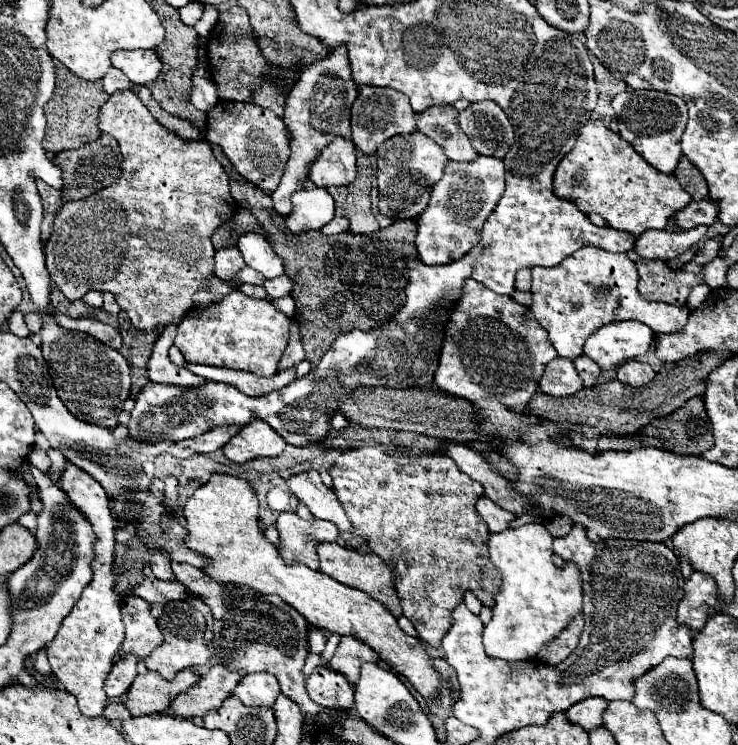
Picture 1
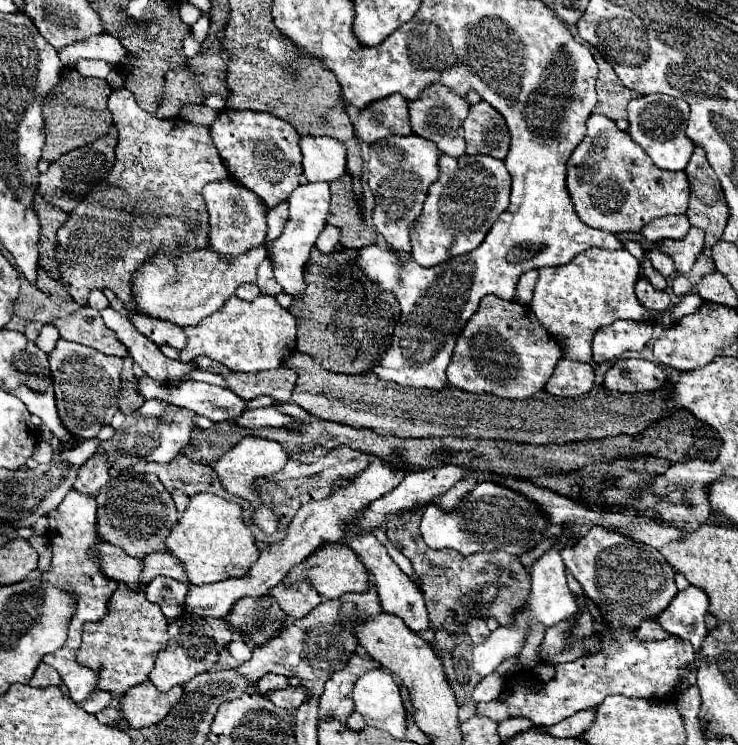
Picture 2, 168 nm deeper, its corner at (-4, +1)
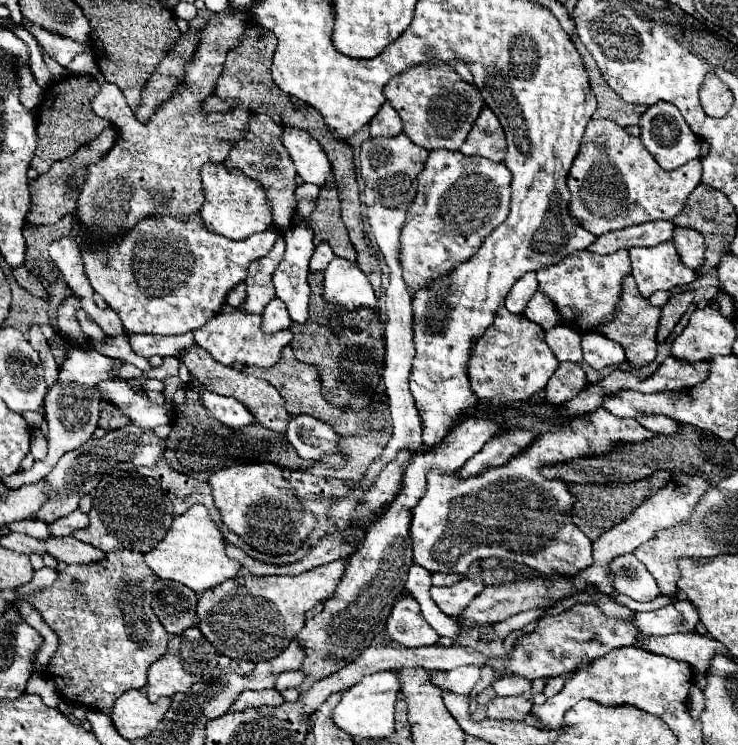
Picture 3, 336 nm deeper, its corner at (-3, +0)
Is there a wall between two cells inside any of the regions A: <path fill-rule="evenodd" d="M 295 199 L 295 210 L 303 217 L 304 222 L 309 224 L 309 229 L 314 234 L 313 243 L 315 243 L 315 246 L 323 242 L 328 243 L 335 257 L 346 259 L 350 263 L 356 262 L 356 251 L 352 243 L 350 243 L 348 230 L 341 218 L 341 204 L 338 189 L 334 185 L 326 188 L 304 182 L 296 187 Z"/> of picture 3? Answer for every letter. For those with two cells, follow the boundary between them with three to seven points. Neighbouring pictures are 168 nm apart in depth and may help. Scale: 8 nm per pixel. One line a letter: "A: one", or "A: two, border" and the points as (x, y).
A: two, border (321, 187), (314, 207), (308, 218), (304, 221)

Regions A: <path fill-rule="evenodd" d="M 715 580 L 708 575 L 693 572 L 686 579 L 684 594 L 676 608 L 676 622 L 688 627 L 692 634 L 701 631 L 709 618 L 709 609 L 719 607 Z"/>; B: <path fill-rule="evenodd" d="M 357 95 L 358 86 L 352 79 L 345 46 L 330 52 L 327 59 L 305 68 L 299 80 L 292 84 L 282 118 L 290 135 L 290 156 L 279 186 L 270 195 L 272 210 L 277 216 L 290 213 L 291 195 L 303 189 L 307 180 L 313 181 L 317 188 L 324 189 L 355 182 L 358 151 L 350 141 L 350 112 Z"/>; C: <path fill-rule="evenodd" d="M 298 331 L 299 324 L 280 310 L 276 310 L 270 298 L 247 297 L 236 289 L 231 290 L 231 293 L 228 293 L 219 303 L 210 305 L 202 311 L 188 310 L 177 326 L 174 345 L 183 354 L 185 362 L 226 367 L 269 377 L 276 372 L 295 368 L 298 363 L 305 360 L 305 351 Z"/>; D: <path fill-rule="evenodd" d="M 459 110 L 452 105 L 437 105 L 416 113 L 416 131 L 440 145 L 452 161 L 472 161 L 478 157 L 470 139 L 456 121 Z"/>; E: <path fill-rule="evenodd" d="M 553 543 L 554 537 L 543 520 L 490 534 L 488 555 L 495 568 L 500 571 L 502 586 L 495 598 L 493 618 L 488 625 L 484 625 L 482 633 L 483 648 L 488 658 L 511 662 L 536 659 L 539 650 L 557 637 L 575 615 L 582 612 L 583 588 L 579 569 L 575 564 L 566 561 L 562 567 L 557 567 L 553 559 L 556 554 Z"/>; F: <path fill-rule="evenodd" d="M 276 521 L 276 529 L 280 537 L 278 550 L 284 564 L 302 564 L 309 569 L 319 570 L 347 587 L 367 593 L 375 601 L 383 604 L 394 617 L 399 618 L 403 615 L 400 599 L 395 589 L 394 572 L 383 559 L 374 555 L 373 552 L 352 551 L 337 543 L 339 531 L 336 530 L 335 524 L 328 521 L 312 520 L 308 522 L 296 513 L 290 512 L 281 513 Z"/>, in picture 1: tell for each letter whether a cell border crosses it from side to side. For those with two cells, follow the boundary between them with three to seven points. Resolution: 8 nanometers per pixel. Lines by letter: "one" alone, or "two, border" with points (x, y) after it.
A: one
B: two, border (349, 140), (342, 136), (333, 138), (310, 163), (307, 169), (308, 179)
C: two, border (292, 319), (288, 342), (276, 366), (277, 371)
D: one
E: one
F: two, border (335, 542), (321, 541), (315, 547), (318, 569)

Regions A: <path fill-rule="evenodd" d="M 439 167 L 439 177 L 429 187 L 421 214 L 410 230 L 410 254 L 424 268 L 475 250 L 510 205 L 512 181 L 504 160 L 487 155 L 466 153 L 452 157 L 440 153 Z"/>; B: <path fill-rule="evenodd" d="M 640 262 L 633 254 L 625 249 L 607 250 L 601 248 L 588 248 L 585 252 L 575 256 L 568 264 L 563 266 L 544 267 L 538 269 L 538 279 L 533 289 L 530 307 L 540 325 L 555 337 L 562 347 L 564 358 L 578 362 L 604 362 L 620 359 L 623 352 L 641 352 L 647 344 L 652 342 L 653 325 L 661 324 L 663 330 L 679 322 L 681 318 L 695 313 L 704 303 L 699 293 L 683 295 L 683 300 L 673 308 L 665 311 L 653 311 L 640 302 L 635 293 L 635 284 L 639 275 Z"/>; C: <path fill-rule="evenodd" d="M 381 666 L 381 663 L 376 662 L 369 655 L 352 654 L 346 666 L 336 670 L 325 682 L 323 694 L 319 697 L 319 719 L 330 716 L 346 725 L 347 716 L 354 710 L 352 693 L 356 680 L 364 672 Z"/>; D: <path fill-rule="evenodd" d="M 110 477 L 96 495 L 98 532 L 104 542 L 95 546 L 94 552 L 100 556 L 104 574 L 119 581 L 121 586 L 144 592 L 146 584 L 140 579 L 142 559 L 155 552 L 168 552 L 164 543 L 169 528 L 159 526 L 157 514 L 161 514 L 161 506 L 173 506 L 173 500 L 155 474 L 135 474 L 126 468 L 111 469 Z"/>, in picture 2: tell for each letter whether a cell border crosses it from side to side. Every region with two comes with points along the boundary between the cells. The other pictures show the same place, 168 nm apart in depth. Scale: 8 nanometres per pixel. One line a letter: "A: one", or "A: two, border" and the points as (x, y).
A: one
B: two, border (652, 325), (646, 321), (630, 319), (619, 319), (602, 325), (592, 336), (593, 360)
C: one
D: two, border (104, 541), (117, 545), (130, 555), (141, 559)

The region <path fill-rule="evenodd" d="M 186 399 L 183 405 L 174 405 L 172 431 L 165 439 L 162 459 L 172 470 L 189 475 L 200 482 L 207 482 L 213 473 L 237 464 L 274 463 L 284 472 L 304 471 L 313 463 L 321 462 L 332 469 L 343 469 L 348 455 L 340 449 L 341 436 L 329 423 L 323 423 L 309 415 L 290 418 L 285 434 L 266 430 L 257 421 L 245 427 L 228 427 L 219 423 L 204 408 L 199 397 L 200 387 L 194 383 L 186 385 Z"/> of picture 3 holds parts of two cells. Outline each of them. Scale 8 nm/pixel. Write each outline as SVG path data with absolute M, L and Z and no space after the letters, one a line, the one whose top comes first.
M194 383L186 385L186 399L183 405L174 405L172 431L165 439L162 459L172 470L189 475L200 482L207 482L213 473L237 464L274 463L284 472L310 469L313 461L301 459L294 446L290 446L283 434L266 430L257 421L245 427L228 427L219 423L204 408L199 397L200 387Z
M309 415L294 416L284 436L301 459L326 463L332 469L343 469L346 465L348 455L340 449L341 436L329 423Z

